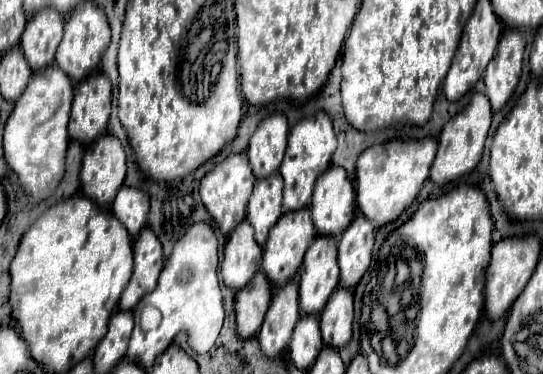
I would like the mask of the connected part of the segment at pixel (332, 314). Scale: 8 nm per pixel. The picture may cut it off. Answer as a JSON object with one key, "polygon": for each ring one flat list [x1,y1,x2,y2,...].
{"polygon":[[344,286,336,288,336,294,328,300,328,306,320,312,320,330,326,346,342,348,352,338,352,322,354,322,354,296,352,290,344,290]]}

